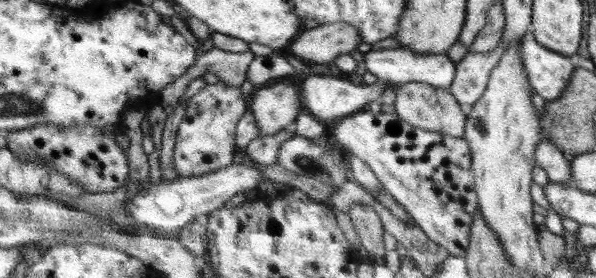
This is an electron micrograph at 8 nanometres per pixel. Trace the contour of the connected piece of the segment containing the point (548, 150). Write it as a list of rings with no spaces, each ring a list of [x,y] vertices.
[[[542,141],[537,149],[537,166],[541,167],[548,176],[549,182],[564,186],[571,185],[574,169],[554,144]]]

